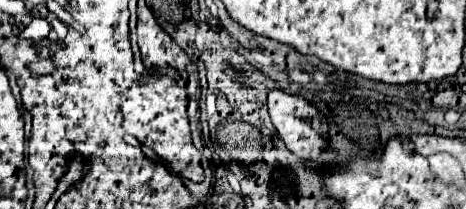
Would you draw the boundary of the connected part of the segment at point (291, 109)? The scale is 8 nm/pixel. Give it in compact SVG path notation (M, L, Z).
M281 89L269 92L267 97L267 108L271 121L279 133L279 137L285 141L285 145L301 159L301 161L311 161L317 157L317 153L327 145L327 133L323 127L323 117L321 113L311 107L303 97L299 95L289 95Z

